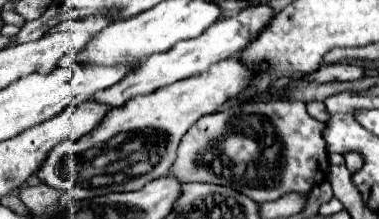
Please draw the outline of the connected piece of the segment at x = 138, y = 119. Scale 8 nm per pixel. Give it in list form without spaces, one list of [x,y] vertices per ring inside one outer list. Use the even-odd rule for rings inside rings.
[[[230,57],[210,67],[202,75],[182,79],[150,95],[134,97],[122,107],[114,107],[106,117],[78,141],[60,141],[42,161],[36,175],[42,183],[68,193],[72,199],[98,197],[106,193],[138,191],[148,181],[170,173],[182,135],[204,115],[216,113],[228,99],[240,95],[250,81],[248,69]],[[72,173],[72,179],[68,179]]]

